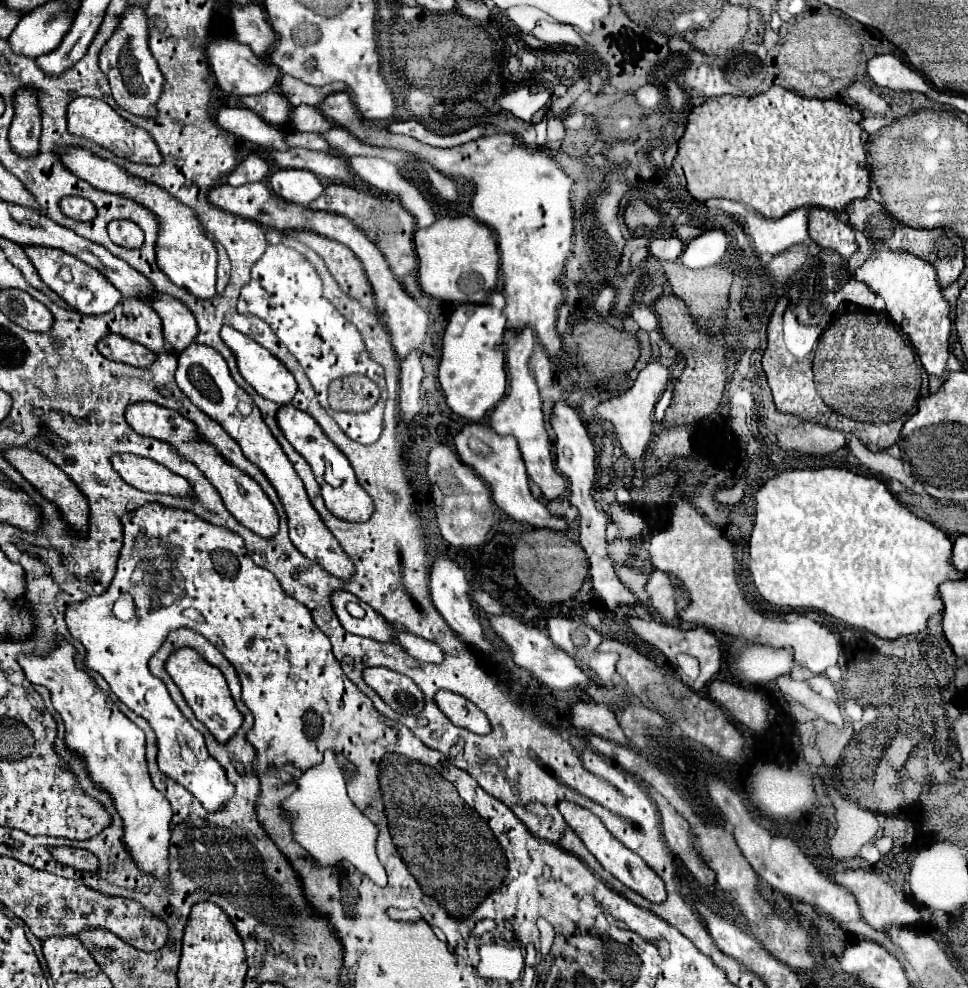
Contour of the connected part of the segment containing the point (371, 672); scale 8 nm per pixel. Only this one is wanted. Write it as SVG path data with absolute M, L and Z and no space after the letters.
M364 668L366 684L398 714L418 714L424 708L424 698L414 680L386 668Z

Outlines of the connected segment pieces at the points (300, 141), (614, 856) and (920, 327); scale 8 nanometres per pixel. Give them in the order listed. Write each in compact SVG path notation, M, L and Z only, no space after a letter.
M292 132L284 138L288 146L298 146L298 148L308 148L308 150L322 150L328 152L328 144L324 144L324 138L316 132Z
M560 802L558 810L562 812L564 820L570 824L570 828L580 836L580 840L586 844L586 848L596 856L596 860L600 860L600 864L612 874L616 876L622 884L626 884L628 888L632 888L634 892L638 892L640 896L644 896L650 902L664 902L666 900L666 890L664 890L664 882L660 876L656 876L656 872L632 850L628 850L624 844L620 844L608 830L606 826L600 822L598 816L594 816L590 810L574 804L574 802Z
M880 248L876 250L876 258L868 258L866 264L856 270L856 280L868 284L880 298L884 298L886 312L910 338L926 372L932 376L944 376L946 360L950 356L948 339L952 322L950 306L944 300L936 280L936 270L928 262L908 252L892 252Z

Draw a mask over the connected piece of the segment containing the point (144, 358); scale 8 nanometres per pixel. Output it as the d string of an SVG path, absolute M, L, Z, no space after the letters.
M108 334L96 344L98 352L114 362L124 362L130 366L150 366L156 354L138 342L132 342L120 334Z

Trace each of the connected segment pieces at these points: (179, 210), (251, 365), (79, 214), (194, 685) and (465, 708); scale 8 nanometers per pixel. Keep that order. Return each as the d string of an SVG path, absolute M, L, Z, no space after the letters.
M62 146L56 150L60 156L60 162L80 180L92 184L98 190L124 196L128 200L134 200L136 204L148 208L156 220L160 222L158 228L158 240L156 240L156 262L158 268L180 288L188 290L196 298L212 298L214 286L216 286L216 264L218 264L218 252L214 246L214 238L202 228L198 216L194 210L178 202L174 196L170 196L164 188L158 188L156 184L148 184L148 180L142 180L138 176L128 174L124 168L114 164L112 160L104 160L96 154L92 154L86 148L80 146Z
M224 326L222 328L222 332L220 332L220 338L224 340L224 344L232 350L232 354L236 356L236 364L238 364L238 372L240 372L240 376L262 396L262 398L268 398L268 400L272 400L272 402L276 402L276 404L288 404L292 398L294 398L294 394L296 394L296 390L298 390L298 386L296 386L296 380L294 380L294 376L288 372L288 368L276 358L276 356L272 356L266 348L262 348L258 342L254 342L252 338L248 338L248 336L244 336L242 332L238 332L238 330L234 330L234 328L230 328L230 326Z
M78 196L64 198L60 206L62 206L62 212L74 220L92 220L96 216L96 206L86 198L78 198Z
M178 648L176 652L170 654L170 658L166 660L166 666L164 668L170 674L170 678L174 680L174 684L180 688L180 692L184 694L184 698L186 698L188 706L192 708L194 716L216 736L216 740L224 742L232 734L236 734L236 730L242 724L242 714L234 706L230 688L228 688L224 676L222 676L222 672L216 666L208 664L192 648Z
M438 690L434 696L434 702L454 726L466 728L474 734L490 732L490 722L486 714L476 704L472 704L468 698L456 692L450 692L450 690Z

